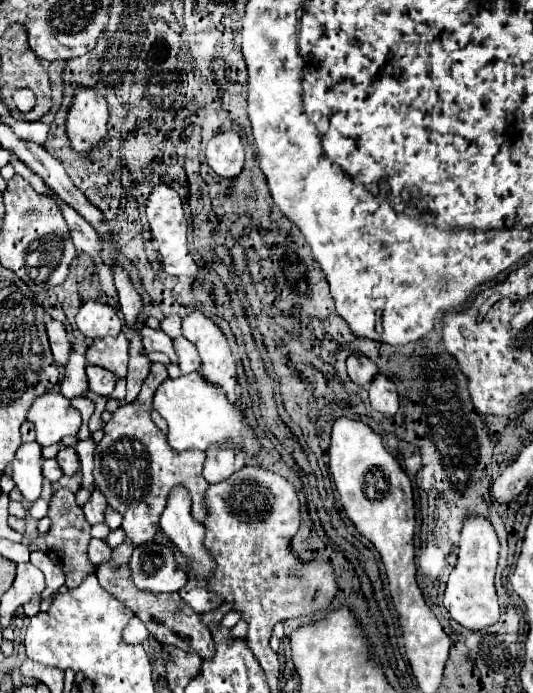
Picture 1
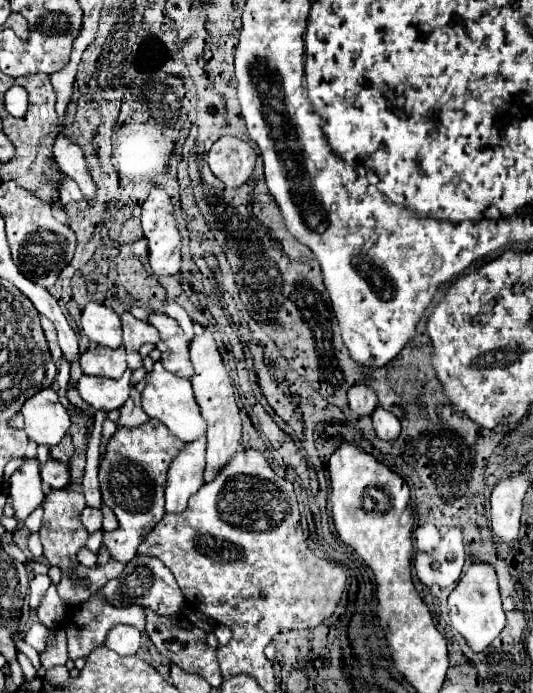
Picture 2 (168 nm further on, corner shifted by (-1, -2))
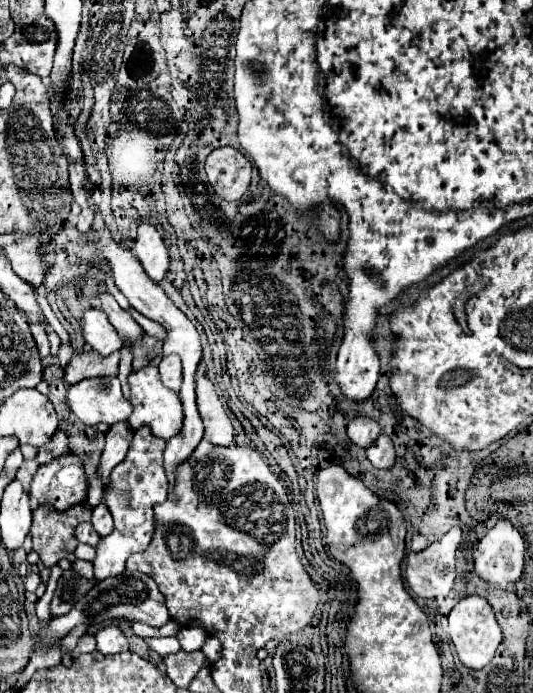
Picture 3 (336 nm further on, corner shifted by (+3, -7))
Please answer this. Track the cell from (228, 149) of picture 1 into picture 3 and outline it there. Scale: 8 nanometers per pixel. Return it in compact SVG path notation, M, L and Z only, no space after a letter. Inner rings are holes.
M217 147L205 161L205 171L215 193L225 201L237 201L251 181L251 161L233 147Z

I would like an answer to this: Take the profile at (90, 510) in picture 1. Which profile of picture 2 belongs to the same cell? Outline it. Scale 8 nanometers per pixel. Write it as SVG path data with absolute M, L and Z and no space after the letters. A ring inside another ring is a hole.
M87 506L87 508L83 510L83 514L81 514L81 522L83 522L85 530L87 530L89 534L93 534L93 532L101 530L101 512Z

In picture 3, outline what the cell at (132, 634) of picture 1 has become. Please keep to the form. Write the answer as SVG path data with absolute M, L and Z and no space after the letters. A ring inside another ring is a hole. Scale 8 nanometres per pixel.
M115 625L103 627L101 631L97 631L95 637L97 637L97 651L101 651L105 655L127 651L127 637Z

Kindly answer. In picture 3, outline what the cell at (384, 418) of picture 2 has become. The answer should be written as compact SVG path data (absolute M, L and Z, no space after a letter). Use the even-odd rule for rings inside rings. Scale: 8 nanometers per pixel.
M381 433L381 437L377 437L377 441L373 441L373 445L367 449L367 459L373 463L373 467L391 467L395 463L395 449L391 437Z

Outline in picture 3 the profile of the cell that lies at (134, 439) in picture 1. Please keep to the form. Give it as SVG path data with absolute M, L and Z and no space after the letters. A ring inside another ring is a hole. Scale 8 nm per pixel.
M143 425L135 431L133 441L129 445L129 453L121 465L113 467L113 473L109 475L109 483L103 489L103 503L109 507L115 531L107 537L103 537L97 545L97 557L93 561L95 567L95 579L103 581L107 577L115 577L125 571L125 561L131 553L145 551L155 529L155 517L153 517L153 505L167 499L167 477L163 471L163 451L165 441L159 437L153 437L149 433L149 427Z

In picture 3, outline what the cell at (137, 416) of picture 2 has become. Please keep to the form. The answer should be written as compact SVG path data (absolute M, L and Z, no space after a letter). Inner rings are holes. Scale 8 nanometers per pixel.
M125 421L109 427L109 431L105 433L107 437L107 443L105 443L105 449L103 449L103 455L101 455L101 479L103 479L103 485L109 481L109 473L111 469L123 461L123 457L127 455L127 449L129 449L129 443L131 443L131 437L133 437L133 429L129 429L129 425L125 425Z

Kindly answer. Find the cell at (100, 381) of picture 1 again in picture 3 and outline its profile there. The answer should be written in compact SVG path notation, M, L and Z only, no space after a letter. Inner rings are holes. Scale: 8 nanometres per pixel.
M117 377L83 379L71 385L67 391L67 405L85 425L91 427L97 423L113 425L117 421L125 421L133 411L121 393Z

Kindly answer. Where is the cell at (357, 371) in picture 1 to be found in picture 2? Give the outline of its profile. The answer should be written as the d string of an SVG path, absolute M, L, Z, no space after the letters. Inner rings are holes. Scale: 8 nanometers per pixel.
M363 384L353 386L349 392L349 408L357 414L357 416L371 416L373 410L377 408L377 396L373 394L373 390L365 388Z

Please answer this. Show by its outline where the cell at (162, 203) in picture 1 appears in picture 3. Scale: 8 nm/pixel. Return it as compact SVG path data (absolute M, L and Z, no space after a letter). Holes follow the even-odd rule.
M145 221L139 225L133 251L135 251L137 259L141 261L145 273L153 281L159 283L165 277L165 273L169 271L169 251L163 243L161 233L157 231L157 227L153 223Z

